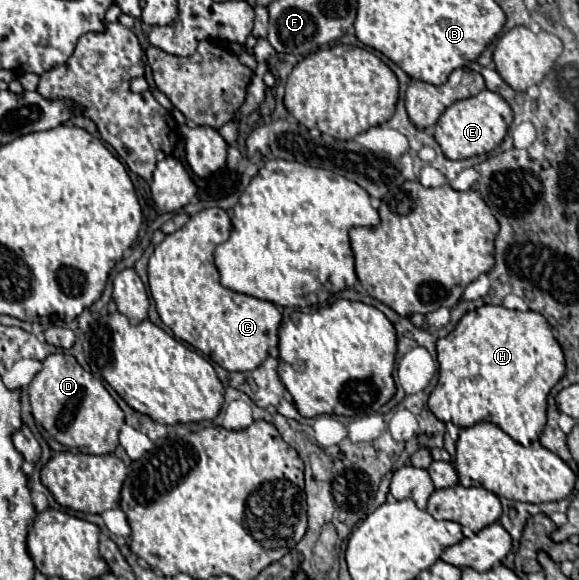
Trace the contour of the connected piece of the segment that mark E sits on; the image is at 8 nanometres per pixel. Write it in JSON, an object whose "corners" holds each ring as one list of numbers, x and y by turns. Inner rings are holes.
{"corners":[[482,89,474,97,452,103,440,115,440,119,434,127,434,139,442,147,442,153,446,159,468,159,468,157,482,155,482,153,496,149,502,143,510,123,512,123,510,105,498,93]]}

